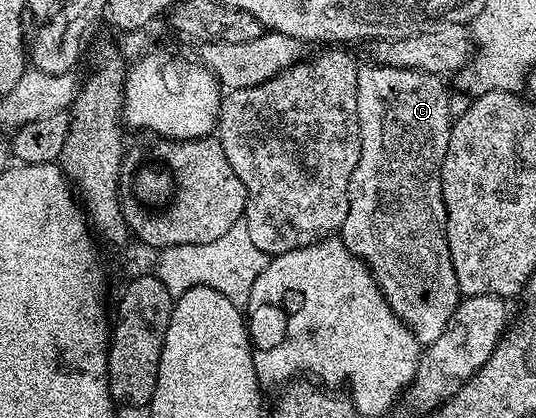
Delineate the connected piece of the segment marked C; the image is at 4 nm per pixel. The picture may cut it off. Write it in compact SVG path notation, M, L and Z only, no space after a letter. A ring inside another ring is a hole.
M374 65L376 67L359 66L358 69L358 92L356 93L356 109L360 117L360 161L356 165L356 169L350 178L350 192L348 193L348 217L344 221L340 232L342 238L341 246L345 248L351 256L355 255L358 259L366 262L365 270L372 276L373 282L382 290L381 298L392 310L394 316L407 327L413 335L418 339L419 344L429 345L436 341L436 337L440 337L440 333L446 331L448 321L452 317L452 313L458 308L460 302L460 292L458 282L456 281L456 269L452 265L452 257L450 256L450 245L446 236L446 206L444 205L444 193L442 192L442 166L444 165L444 157L446 150L450 144L450 124L452 122L452 114L450 115L450 91L446 88L447 80L441 75L430 75L426 71L413 71L411 67L390 67L387 65ZM358 203L416 203L410 209L404 209L404 227L402 221L398 219L398 231L404 229L404 235L376 235L376 231L384 231L386 227L374 229L370 231L370 235L364 235L366 231L360 229L360 225L376 225L376 221L372 221L372 217L376 215L368 215L366 211L360 211Z

